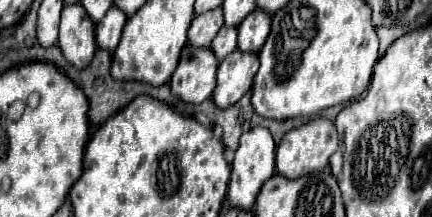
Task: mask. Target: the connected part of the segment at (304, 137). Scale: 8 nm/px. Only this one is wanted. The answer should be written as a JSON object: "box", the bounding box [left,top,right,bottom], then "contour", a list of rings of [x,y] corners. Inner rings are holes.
{"box":[276,118,338,178],"contour":[[[312,118],[310,122],[284,134],[282,142],[276,148],[276,170],[286,178],[298,178],[308,172],[324,170],[328,166],[330,156],[336,150],[338,150],[338,134],[334,122],[328,118]]]}

